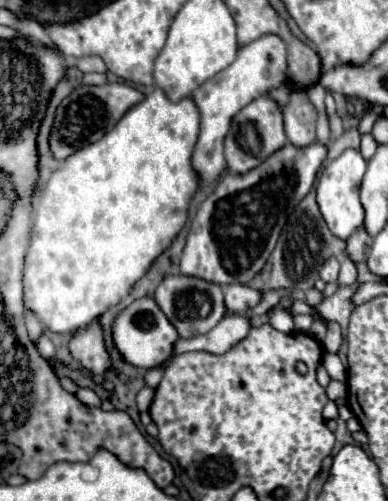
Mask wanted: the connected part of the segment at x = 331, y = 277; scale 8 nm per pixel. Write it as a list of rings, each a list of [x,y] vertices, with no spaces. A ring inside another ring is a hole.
[[[331,258],[321,268],[321,280],[323,282],[337,282],[337,276],[339,276],[339,262],[337,262],[337,258]]]

